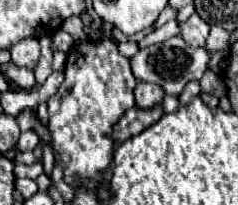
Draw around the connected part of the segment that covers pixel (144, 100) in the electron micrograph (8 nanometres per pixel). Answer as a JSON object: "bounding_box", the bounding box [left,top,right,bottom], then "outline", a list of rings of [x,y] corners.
{"bounding_box":[135,82,165,108],"outline":[[[139,82],[139,88],[135,88],[135,100],[137,100],[139,108],[151,108],[155,104],[161,104],[163,96],[165,96],[165,92],[157,84]]]}

